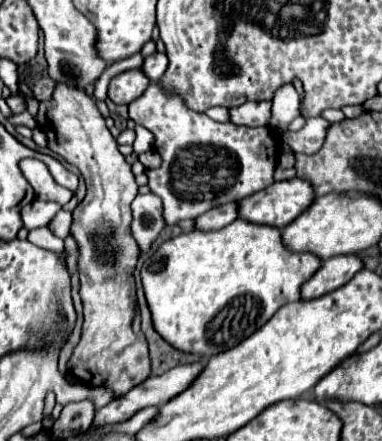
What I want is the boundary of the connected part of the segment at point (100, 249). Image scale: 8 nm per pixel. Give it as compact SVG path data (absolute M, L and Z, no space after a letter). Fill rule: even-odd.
M57 84L53 100L40 102L35 120L47 136L48 148L77 166L87 184L83 202L73 210L71 226L71 234L81 250L79 276L85 322L81 340L67 362L67 370L79 384L103 386L113 390L115 396L123 396L151 374L149 350L141 332L141 318L137 316L133 278L139 248L129 228L131 202L139 186L131 166L117 150L117 142L97 110L95 100L87 96L85 90Z

